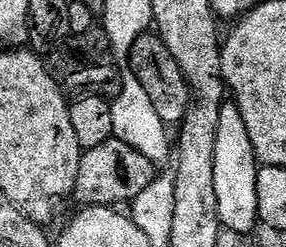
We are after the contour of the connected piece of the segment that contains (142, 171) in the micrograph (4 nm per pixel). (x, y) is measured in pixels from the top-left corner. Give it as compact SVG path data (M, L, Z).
M116 139L103 143L99 147L91 147L81 154L79 163L79 175L73 188L73 197L78 206L88 207L91 205L107 205L110 207L121 207L121 204L131 203L159 175L158 166L153 164L147 155L135 151L127 143Z

